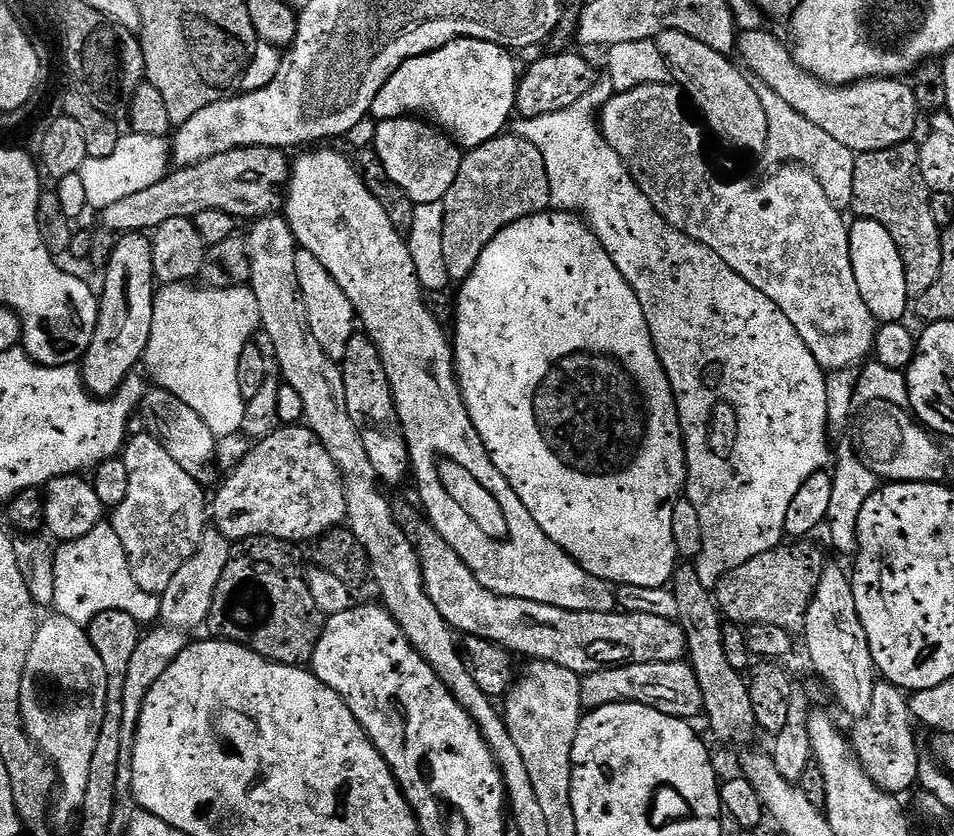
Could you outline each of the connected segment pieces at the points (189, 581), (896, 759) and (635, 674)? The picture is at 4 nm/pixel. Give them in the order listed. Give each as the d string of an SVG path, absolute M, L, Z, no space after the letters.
M209 527L205 531L202 542L198 542L198 550L194 550L190 562L186 562L186 566L182 566L178 574L174 574L170 586L166 586L160 596L160 620L165 625L169 628L189 630L188 628L196 628L207 621L208 615L212 613L218 582L230 562L233 551L233 541L226 539L216 527Z
M887 682L876 683L870 710L853 723L856 725L850 731L852 751L856 753L866 774L883 792L901 794L911 784L917 783L916 775L922 753L916 749L917 729L914 727L908 701L909 697L903 688Z
M675 660L674 662L650 662L649 664L622 664L619 668L599 668L596 672L589 672L587 676L581 679L582 686L582 702L585 709L591 710L594 708L601 708L607 704L650 704L661 710L671 710L675 715L679 716L681 720L691 721L692 716L700 716L704 711L704 699L702 698L702 686L698 686L698 678L694 674L691 663L684 660Z

